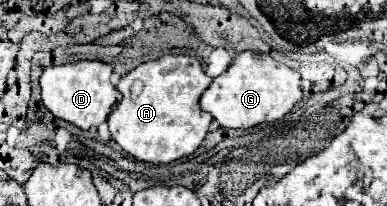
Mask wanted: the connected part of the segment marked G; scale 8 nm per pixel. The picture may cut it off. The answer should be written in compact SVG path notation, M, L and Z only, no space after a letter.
M240 52L230 68L212 80L200 98L202 110L210 112L214 120L224 128L252 128L284 118L292 106L302 98L300 72L290 66L282 66L270 54Z

